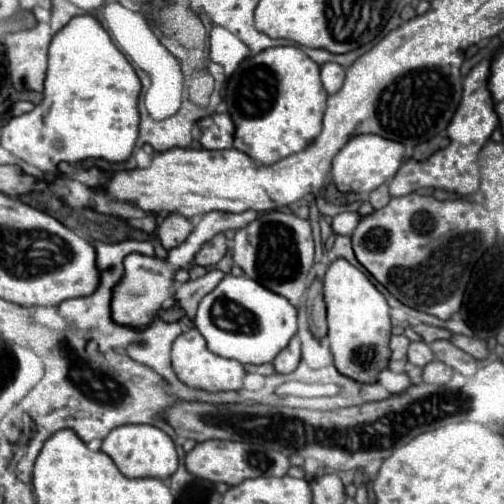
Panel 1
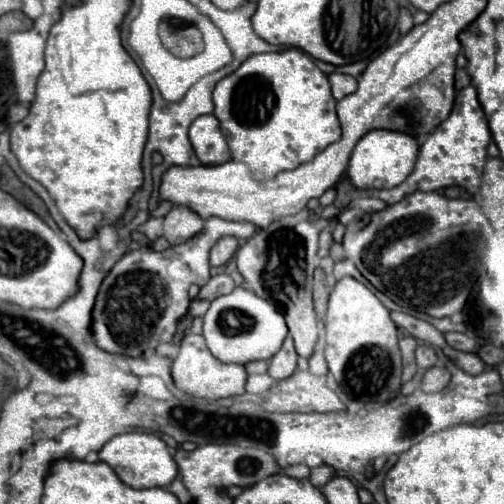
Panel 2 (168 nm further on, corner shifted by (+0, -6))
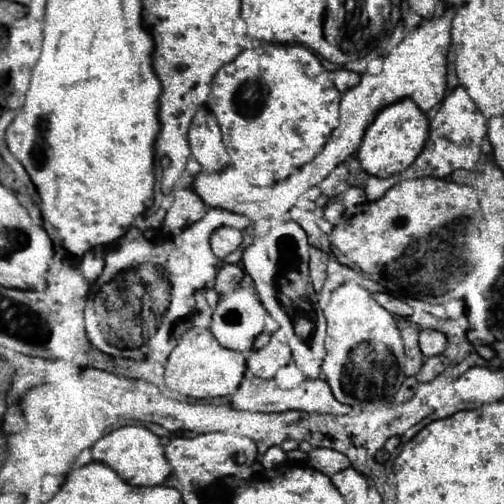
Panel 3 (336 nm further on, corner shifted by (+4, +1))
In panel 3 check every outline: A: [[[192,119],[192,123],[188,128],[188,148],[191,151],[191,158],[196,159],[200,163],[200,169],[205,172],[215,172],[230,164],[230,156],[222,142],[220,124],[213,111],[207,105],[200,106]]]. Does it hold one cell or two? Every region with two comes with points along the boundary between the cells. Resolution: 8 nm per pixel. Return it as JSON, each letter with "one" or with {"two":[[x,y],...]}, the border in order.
{"A":"one"}

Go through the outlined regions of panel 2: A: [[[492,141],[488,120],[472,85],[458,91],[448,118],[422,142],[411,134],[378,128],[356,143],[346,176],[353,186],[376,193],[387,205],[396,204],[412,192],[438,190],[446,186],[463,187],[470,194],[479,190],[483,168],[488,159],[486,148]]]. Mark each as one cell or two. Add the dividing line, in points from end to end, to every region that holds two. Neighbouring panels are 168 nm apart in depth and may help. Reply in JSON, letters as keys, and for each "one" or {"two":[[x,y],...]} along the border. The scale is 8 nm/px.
{"A":{"two":[[420,142],[415,164],[405,178],[392,187],[379,189],[374,192]]}}

